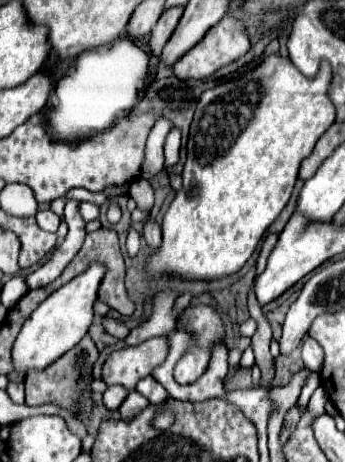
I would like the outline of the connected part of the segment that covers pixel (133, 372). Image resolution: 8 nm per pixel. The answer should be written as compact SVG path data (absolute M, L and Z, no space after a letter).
M167 337L149 339L137 347L125 347L113 351L101 371L101 379L107 387L121 385L125 389L135 389L137 381L147 377L155 365L161 365L167 355Z

